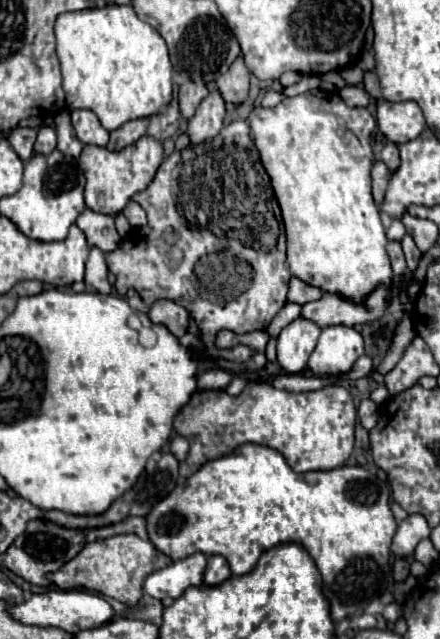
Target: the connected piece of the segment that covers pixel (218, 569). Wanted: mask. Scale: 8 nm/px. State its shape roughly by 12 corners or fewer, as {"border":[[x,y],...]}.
{"border":[[210,556],[204,572],[208,586],[222,584],[230,566],[222,556]]}

